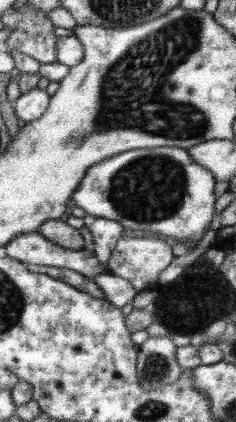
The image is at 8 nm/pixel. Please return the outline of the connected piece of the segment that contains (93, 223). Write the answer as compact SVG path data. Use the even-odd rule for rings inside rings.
M88 213L83 220L84 226L87 226L92 234L95 256L100 262L106 264L126 228L123 224L119 224L119 221L107 220L106 217L93 216Z

